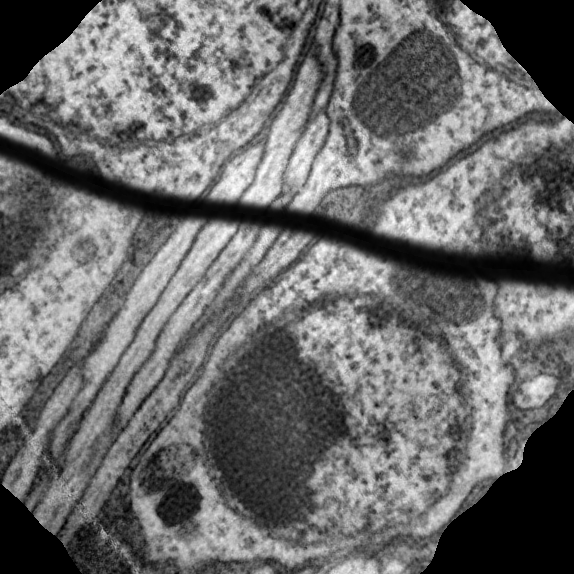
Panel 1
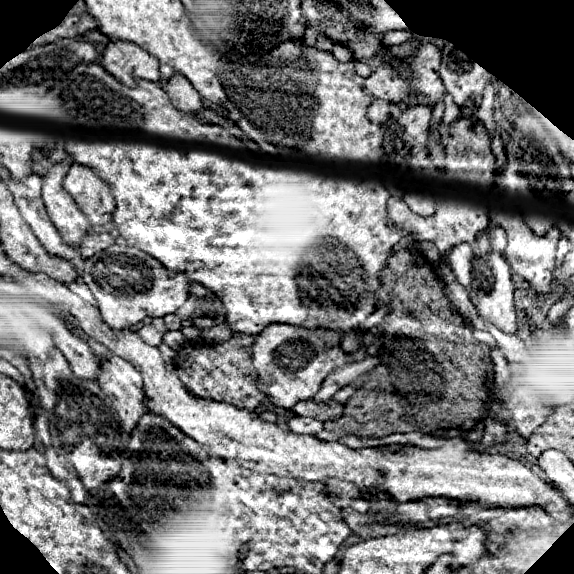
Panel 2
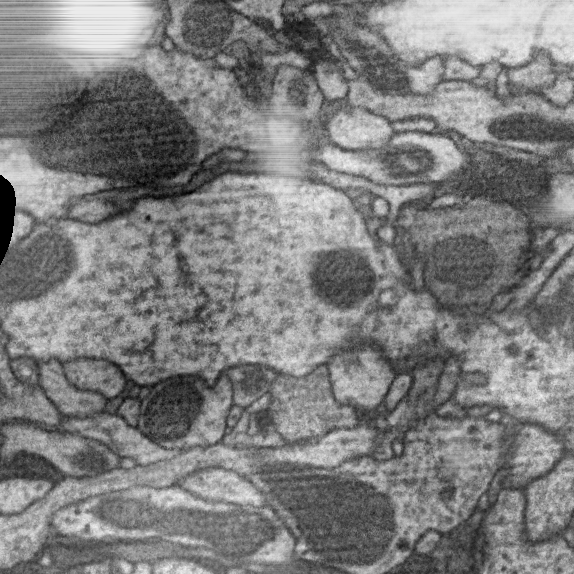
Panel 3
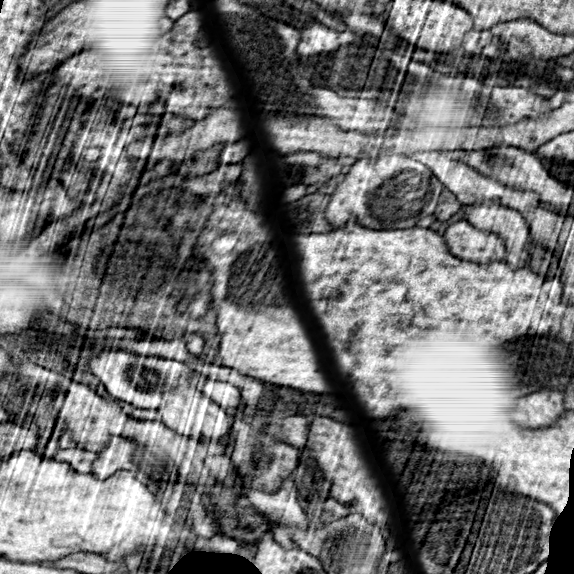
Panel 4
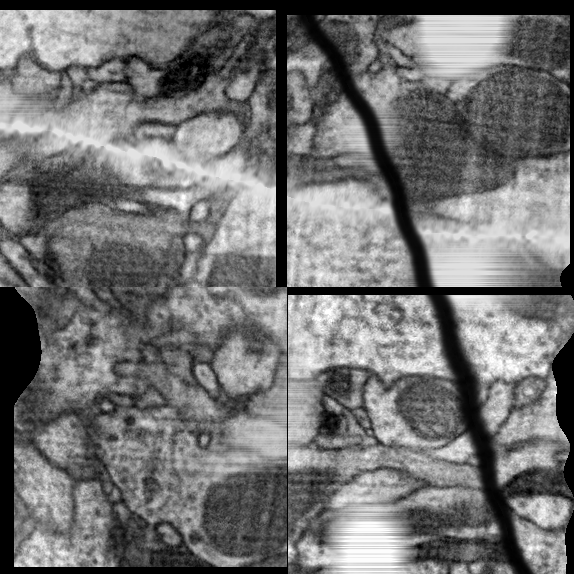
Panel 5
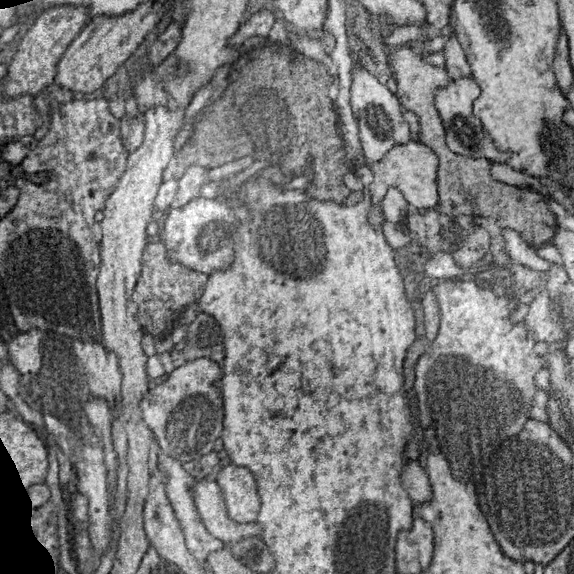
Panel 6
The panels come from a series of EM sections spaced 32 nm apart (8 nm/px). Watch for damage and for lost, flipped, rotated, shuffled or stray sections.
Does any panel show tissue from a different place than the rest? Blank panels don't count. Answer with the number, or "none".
1

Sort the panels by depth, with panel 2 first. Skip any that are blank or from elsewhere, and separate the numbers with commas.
2, 6, 4, 5, 3

